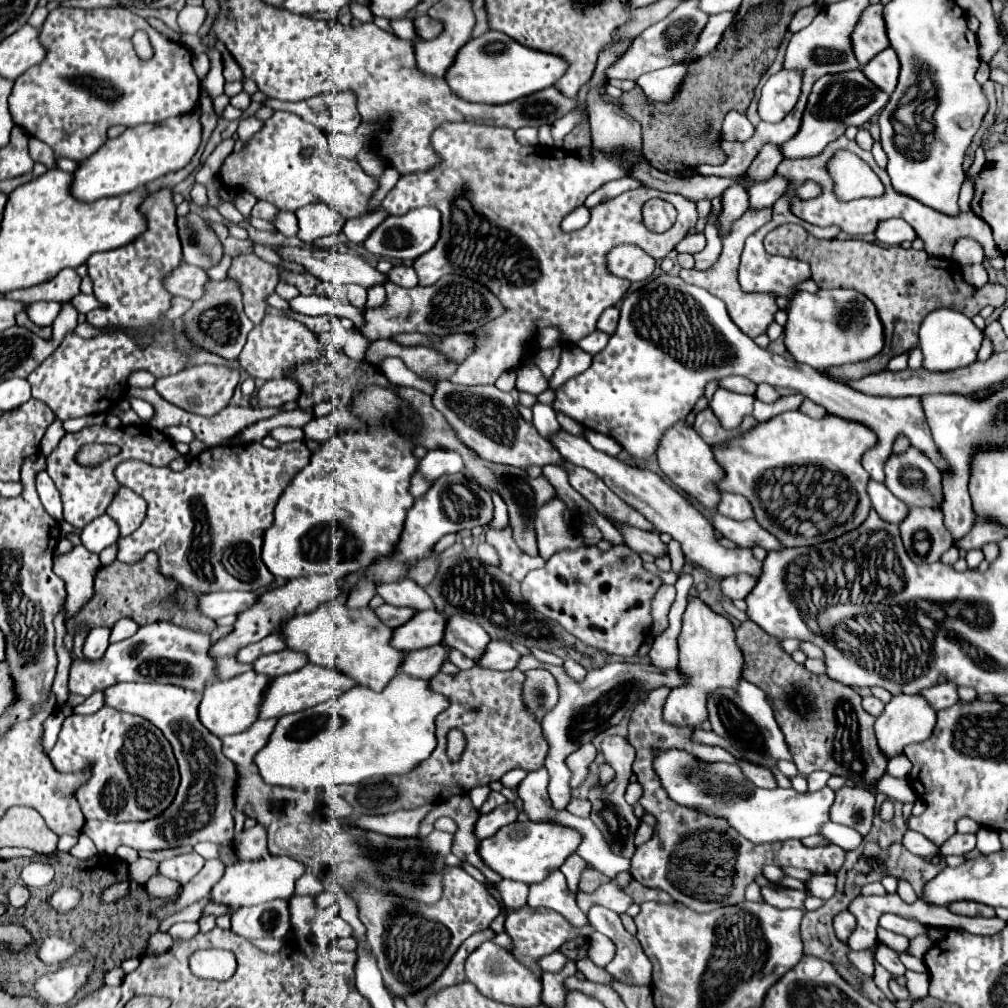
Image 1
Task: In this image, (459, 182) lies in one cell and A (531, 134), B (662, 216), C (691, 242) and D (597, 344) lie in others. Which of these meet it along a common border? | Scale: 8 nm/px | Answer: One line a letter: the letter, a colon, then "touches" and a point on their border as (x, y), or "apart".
A: touches (522, 144)
B: touches (644, 222)
C: touches (680, 240)
D: touches (585, 336)

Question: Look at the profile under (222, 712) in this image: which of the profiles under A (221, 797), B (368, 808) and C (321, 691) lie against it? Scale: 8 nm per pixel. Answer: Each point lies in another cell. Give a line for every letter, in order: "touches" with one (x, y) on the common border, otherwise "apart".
A: touches (205, 725)
B: apart
C: touches (263, 697)

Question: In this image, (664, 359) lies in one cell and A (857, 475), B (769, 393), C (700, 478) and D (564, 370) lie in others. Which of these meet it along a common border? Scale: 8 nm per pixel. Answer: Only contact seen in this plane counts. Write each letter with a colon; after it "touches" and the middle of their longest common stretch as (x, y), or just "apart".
A: touches (868, 448)
B: touches (769, 384)
C: touches (663, 433)
D: touches (576, 374)

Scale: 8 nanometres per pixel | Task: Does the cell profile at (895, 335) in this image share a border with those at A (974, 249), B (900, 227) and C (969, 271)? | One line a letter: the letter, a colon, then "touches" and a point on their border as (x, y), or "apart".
A: touches (956, 262)
B: touches (888, 245)
C: touches (969, 282)

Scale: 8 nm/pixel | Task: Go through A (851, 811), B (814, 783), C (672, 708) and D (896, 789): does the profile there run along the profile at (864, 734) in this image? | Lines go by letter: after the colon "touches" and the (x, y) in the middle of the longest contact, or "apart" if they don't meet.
A: touches (856, 786)
B: touches (819, 770)
C: touches (740, 651)
D: touches (877, 781)

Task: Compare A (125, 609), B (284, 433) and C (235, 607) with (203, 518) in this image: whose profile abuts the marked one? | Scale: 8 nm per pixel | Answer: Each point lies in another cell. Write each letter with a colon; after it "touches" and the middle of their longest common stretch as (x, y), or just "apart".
A: touches (160, 571)
B: touches (292, 440)
C: touches (231, 590)

